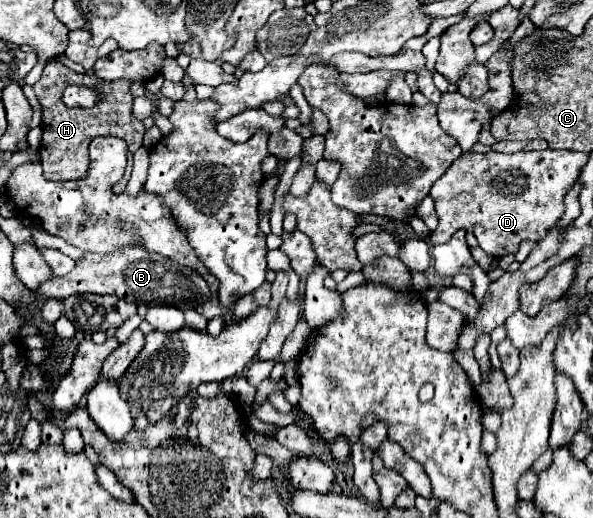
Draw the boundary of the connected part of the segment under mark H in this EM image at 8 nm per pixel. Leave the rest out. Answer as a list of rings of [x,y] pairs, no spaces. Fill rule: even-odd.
[[[50,60],[44,66],[42,78],[34,84],[36,98],[42,104],[42,144],[38,148],[40,152],[40,164],[44,168],[44,176],[48,180],[80,180],[88,172],[88,144],[96,136],[118,136],[126,140],[128,145],[127,166],[120,182],[114,184],[114,192],[124,192],[126,184],[130,180],[133,169],[133,155],[142,146],[142,136],[146,128],[140,120],[136,120],[130,113],[134,97],[130,93],[130,82],[126,80],[114,80],[114,82],[102,82],[96,80],[96,76],[76,74],[74,70],[66,68],[58,60]],[[68,84],[94,86],[102,93],[102,102],[92,108],[66,108],[60,100],[64,88]]]

